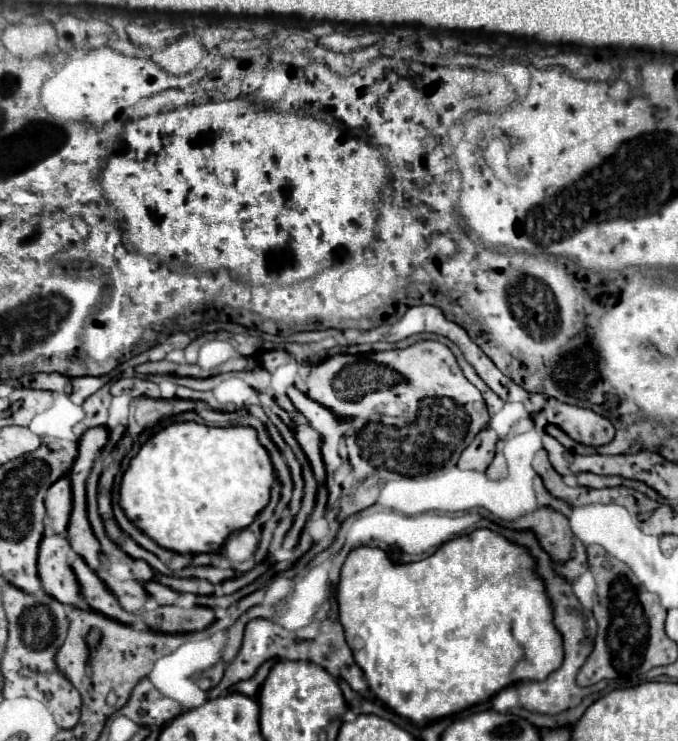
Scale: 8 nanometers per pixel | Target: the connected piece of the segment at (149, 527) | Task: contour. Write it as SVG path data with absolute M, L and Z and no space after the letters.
M172 423L148 439L132 457L120 483L120 507L126 517L160 547L176 553L220 551L232 531L246 529L268 505L274 469L252 427L206 427L200 423Z

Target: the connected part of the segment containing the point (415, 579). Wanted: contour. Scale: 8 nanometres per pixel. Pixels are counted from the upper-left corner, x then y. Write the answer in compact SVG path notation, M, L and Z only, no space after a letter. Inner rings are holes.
M476 529L470 535L456 537L448 543L444 543L434 555L430 555L418 563L394 563L382 549L356 547L348 553L348 557L342 565L336 599L338 599L338 620L344 627L346 643L354 653L354 661L364 671L364 677L366 677L372 693L382 703L386 703L390 709L394 709L400 717L406 717L416 725L424 725L424 723L460 713L484 699L490 699L500 689L508 687L510 683L516 683L522 679L542 681L562 665L562 637L552 623L552 607L546 597L544 583L534 571L534 559L526 553L526 549L508 543L502 535L492 533L488 529ZM378 639L382 639L382 671L378 671L378 659L374 659L374 663L370 663L370 651L374 651L374 647L370 647L370 643L378 643Z

